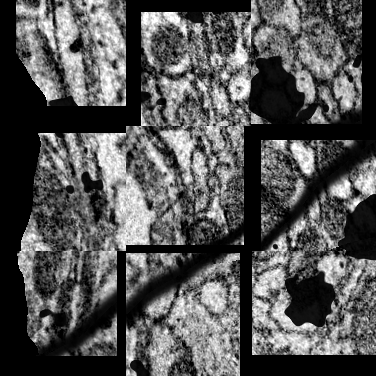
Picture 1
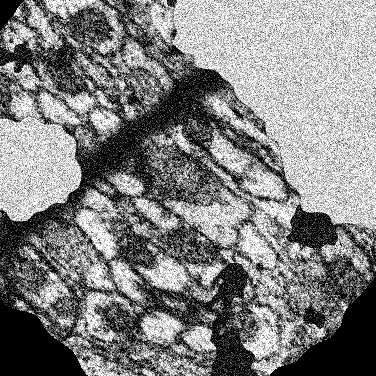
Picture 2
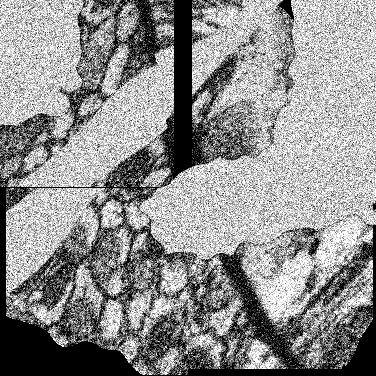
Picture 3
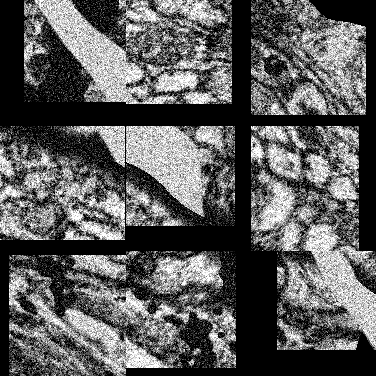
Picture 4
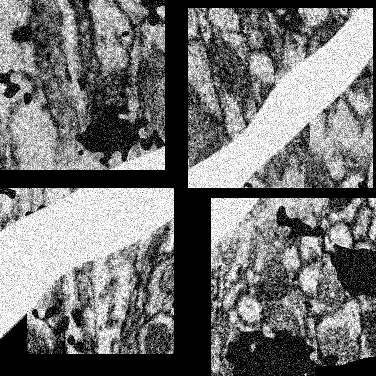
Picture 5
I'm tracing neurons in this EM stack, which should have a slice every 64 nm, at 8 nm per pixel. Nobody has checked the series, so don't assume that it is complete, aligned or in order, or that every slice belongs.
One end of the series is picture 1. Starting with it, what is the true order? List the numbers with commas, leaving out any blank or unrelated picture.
1, 5, 2, 3, 4

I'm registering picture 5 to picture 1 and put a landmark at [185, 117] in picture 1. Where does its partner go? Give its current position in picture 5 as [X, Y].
[168, 278]

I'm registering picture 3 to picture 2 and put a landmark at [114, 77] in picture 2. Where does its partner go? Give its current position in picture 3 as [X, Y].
[192, 311]

